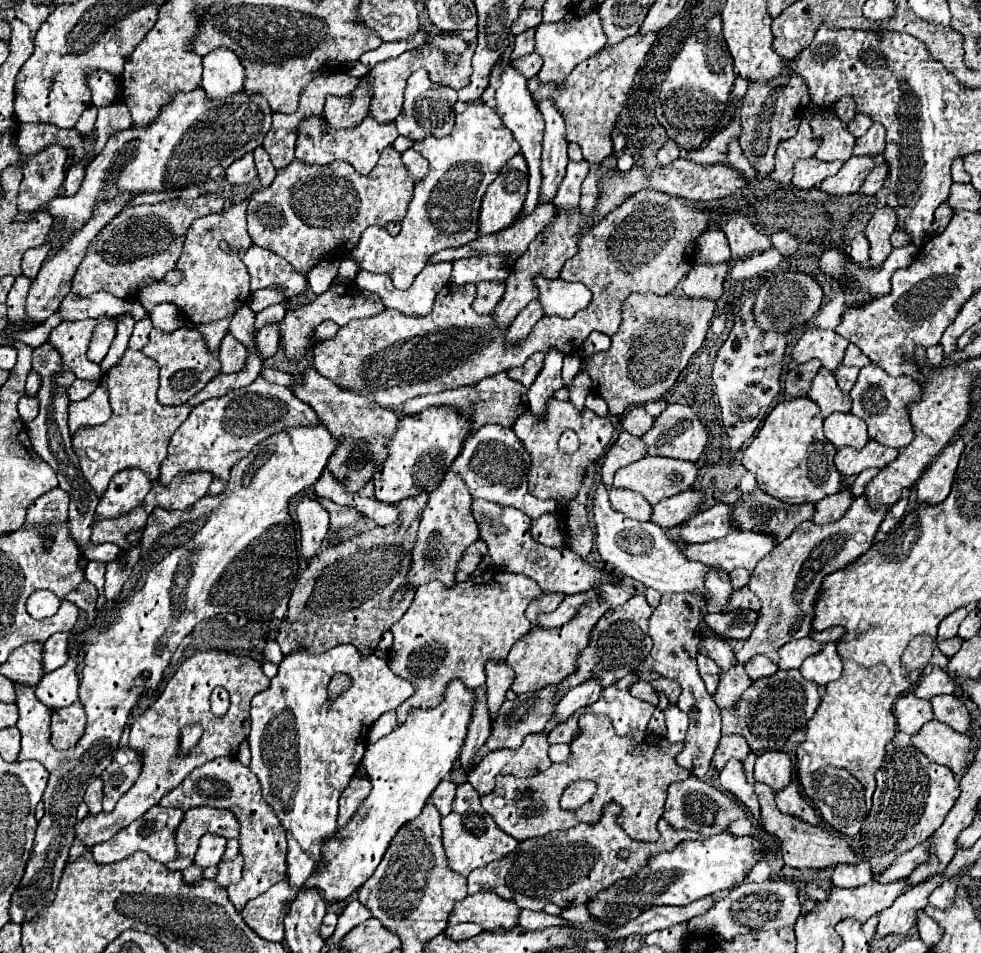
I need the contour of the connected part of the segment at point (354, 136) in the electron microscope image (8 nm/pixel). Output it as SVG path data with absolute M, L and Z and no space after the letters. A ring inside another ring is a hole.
M367 116L359 126L353 128L333 128L325 118L305 118L297 128L297 144L295 144L295 158L305 164L331 164L333 160L349 162L359 174L369 174L371 168L377 164L381 152L391 146L397 138L395 122L379 124L371 116Z

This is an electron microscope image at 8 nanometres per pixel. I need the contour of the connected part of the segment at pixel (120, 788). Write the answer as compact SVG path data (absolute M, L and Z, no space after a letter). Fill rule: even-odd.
M119 746L113 752L111 764L99 776L103 780L103 812L111 812L117 800L135 784L143 764L141 752L131 746Z

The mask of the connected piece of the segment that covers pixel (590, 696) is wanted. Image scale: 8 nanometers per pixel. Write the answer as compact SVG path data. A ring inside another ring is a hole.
M595 678L583 682L583 684L575 686L575 688L571 688L571 690L559 700L559 704L557 704L557 710L555 710L555 712L557 712L557 716L559 716L559 722L567 720L567 718L569 718L573 712L577 712L579 708L585 708L585 706L593 704L593 702L599 698L601 690L603 690L603 686L601 686L599 680L595 680Z

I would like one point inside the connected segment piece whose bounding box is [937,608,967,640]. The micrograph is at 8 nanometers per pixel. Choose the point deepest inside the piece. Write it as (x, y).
(949, 625)

